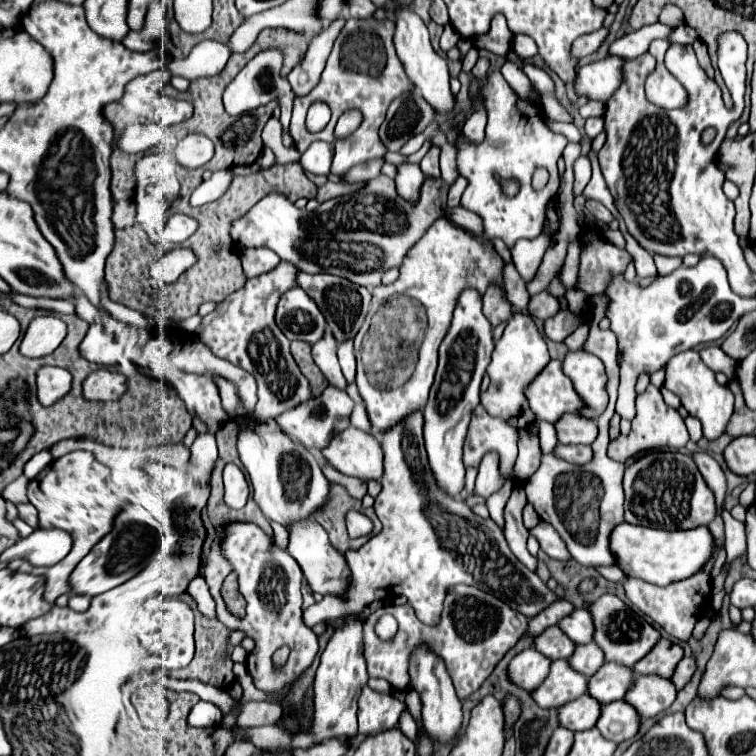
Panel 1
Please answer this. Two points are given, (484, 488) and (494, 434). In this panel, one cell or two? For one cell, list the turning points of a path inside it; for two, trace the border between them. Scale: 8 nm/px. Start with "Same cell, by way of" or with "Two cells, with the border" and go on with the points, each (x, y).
Two cells, with the border (477, 468), (479, 468), (480, 466), (482, 457), (488, 451), (494, 450), (496, 453), (498, 453), (501, 476), (506, 479)

